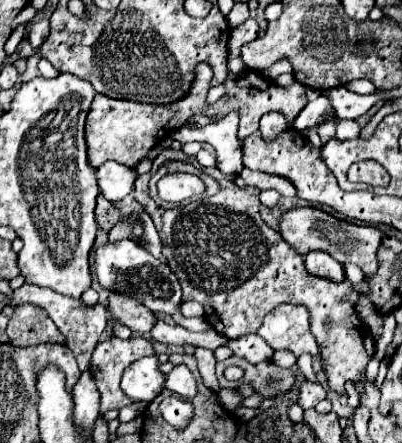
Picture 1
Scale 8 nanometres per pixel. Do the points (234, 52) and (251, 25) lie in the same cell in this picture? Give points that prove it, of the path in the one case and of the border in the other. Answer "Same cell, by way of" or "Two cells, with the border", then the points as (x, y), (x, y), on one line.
Same cell, by way of (240, 39), (252, 31)

